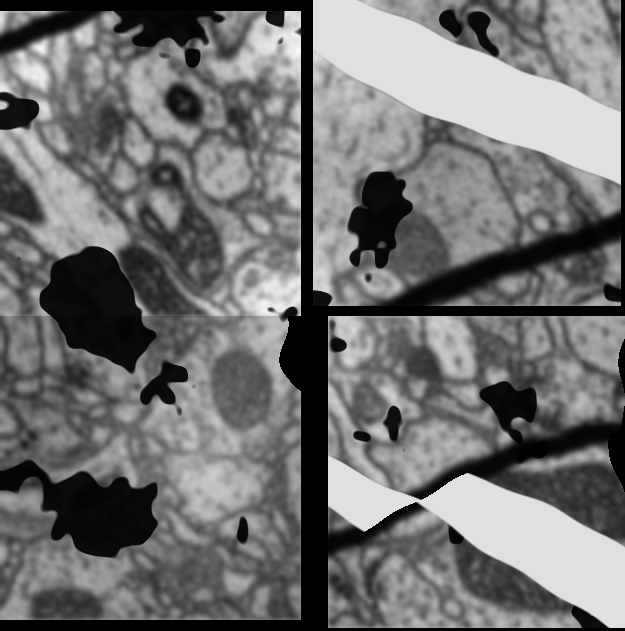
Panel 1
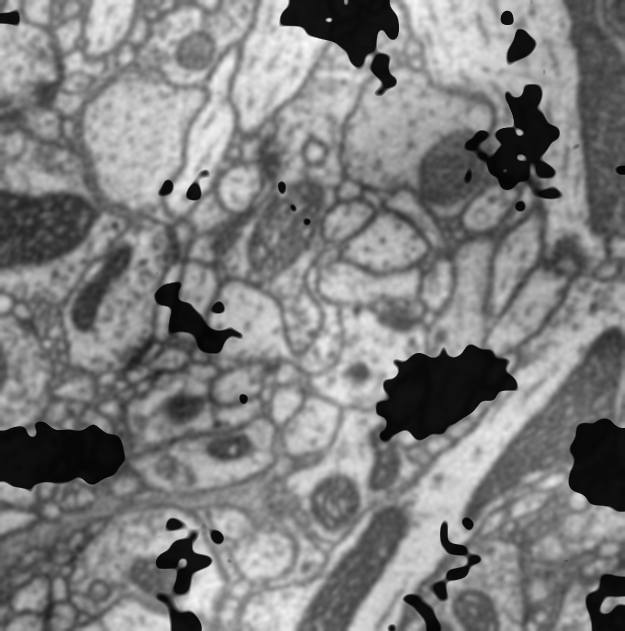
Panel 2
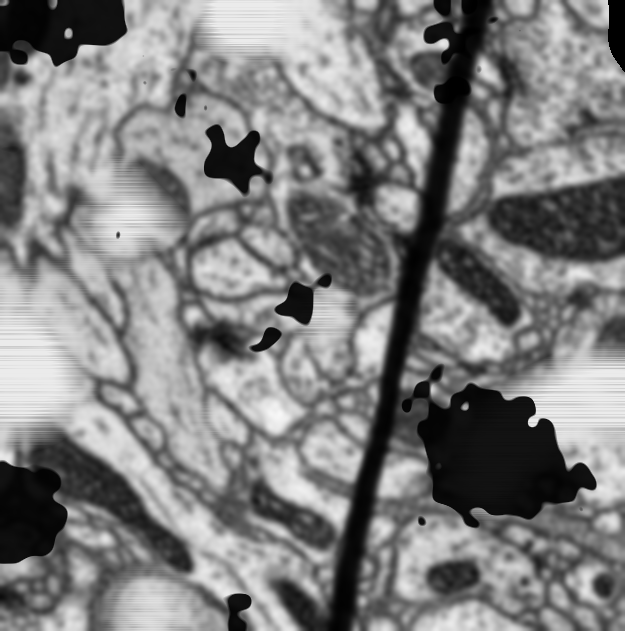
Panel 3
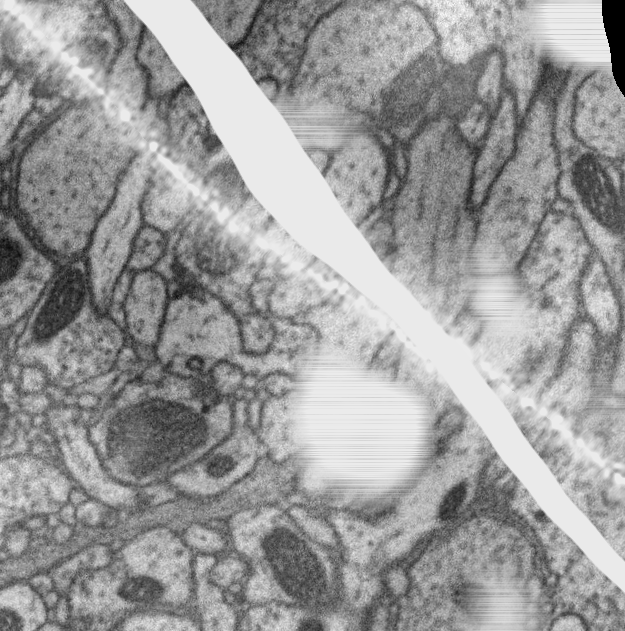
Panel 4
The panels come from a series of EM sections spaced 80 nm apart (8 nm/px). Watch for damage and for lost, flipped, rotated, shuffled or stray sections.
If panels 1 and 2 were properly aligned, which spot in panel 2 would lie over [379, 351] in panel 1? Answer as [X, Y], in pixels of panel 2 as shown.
[185, 1]

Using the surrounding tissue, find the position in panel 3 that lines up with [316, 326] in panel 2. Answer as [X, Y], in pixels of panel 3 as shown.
[313, 352]

